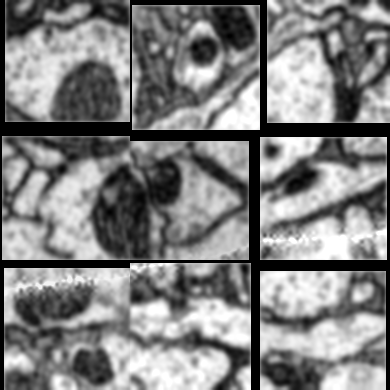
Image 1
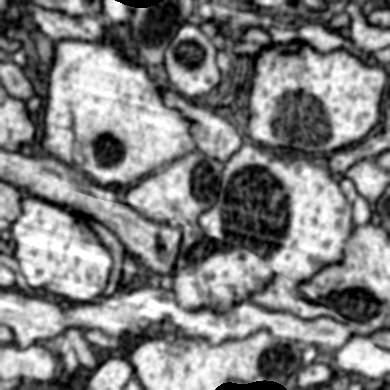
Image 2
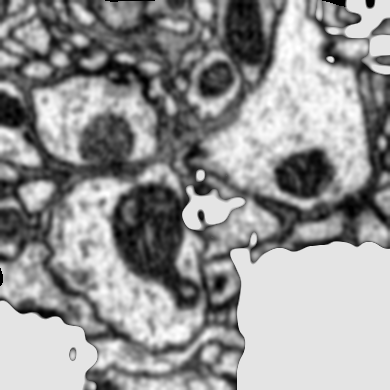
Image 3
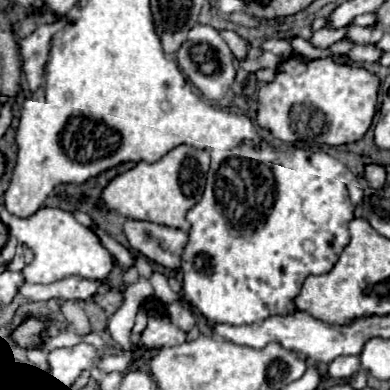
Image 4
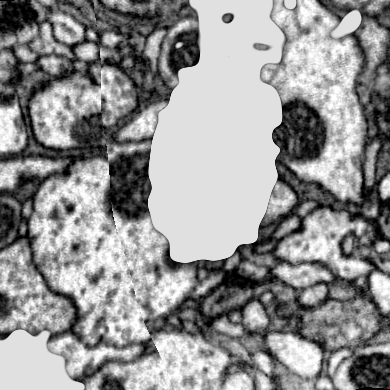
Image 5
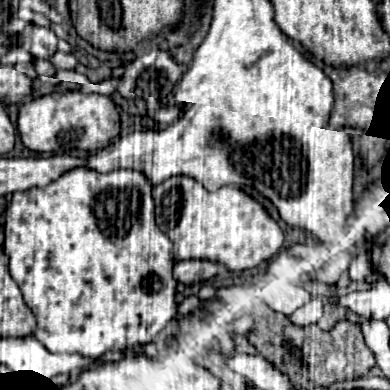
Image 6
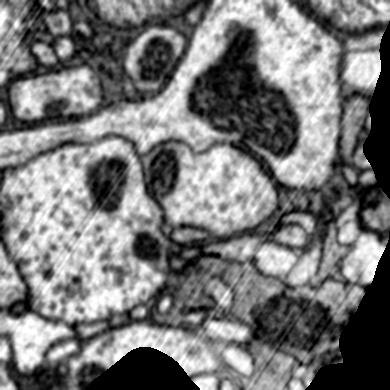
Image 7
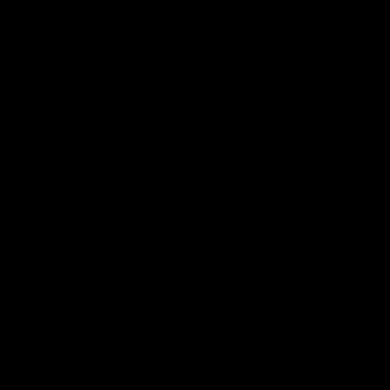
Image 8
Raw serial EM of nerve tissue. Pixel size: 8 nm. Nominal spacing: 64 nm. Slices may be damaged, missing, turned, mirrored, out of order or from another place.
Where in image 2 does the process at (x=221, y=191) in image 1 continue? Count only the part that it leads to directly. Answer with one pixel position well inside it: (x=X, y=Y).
(x=175, y=197)

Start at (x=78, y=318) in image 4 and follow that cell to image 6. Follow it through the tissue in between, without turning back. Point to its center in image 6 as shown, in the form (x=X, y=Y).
(x=313, y=311)

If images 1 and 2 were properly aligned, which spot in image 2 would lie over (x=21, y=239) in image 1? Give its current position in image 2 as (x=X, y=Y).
(x=361, y=245)

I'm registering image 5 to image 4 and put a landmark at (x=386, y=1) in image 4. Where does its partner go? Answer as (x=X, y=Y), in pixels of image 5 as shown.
(x=14, y=7)

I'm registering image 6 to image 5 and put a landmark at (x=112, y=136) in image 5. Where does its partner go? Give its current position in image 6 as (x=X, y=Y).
(x=98, y=161)

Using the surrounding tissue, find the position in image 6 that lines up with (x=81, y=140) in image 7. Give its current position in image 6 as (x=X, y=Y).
(x=92, y=171)

